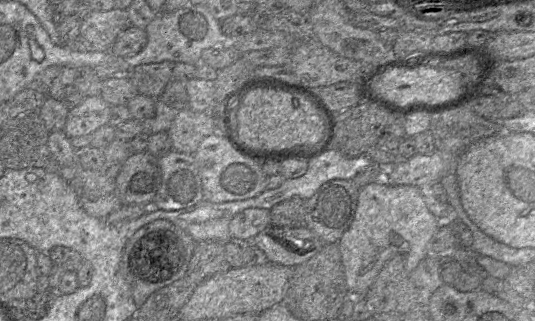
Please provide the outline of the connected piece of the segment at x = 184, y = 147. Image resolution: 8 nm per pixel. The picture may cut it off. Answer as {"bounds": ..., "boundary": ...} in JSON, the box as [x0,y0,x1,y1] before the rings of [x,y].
{"bounds":[167,109,215,155],"boundary":[[[183,109],[176,113],[167,135],[171,151],[193,155],[203,139],[215,132],[214,120],[208,112]]]}

